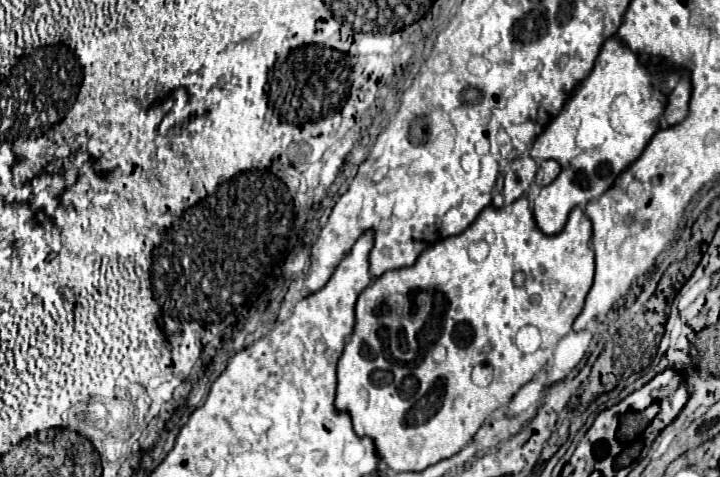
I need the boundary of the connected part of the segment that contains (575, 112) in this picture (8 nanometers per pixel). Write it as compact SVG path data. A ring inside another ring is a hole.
M609 38L595 60L593 72L575 88L565 108L545 128L545 132L537 136L535 144L531 146L529 154L535 156L537 160L553 158L561 164L561 174L553 180L551 186L541 188L535 200L533 216L535 216L537 228L543 234L561 232L567 222L569 212L579 204L585 206L589 200L599 198L613 184L613 180L635 158L639 158L639 154L643 152L643 148L647 146L647 142L659 128L673 126L687 116L689 94L691 94L691 84L685 72L667 74L659 68L657 60L651 60L645 66L643 60L635 52L623 46L617 38ZM617 96L629 102L629 106L621 106L621 118L619 118L621 122L619 124L615 122L615 126L609 126L605 134L605 142L599 144L597 148L591 148L591 150L579 148L575 138L581 124L581 116L607 118L611 104L617 100Z

